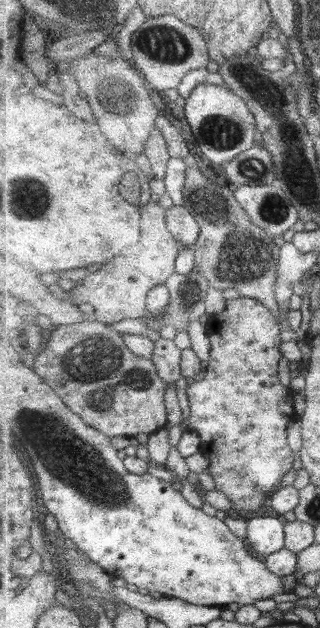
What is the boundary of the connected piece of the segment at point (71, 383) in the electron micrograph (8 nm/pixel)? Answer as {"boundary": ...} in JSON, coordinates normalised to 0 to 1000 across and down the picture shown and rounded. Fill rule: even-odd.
{"boundary":[[[306,510],[203,518],[197,537],[203,537],[197,546],[191,537],[178,546],[178,533],[166,530],[134,562],[109,567],[94,578],[266,674],[309,688],[325,688],[341,697],[372,694],[422,697],[434,691],[478,693],[519,682],[525,674],[519,623],[528,611],[494,596],[494,588],[475,573],[419,565],[397,554],[378,530],[350,524],[347,518],[313,514]]]}

